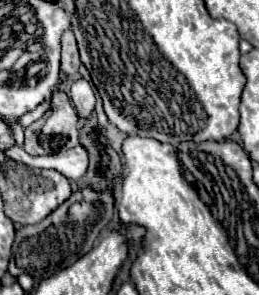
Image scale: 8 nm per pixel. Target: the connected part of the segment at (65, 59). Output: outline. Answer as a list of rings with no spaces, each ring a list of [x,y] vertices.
[[[68,29],[62,35],[62,71],[66,75],[74,75],[74,73],[78,73],[80,65],[82,65],[82,61],[78,55],[78,45],[76,45],[74,33]]]

